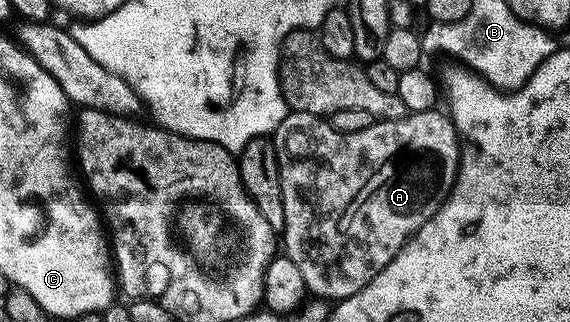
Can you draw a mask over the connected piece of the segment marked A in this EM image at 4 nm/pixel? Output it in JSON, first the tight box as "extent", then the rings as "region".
{"extent":[272,110,460,302],"region":[[[431,110],[429,112],[411,112],[399,120],[380,120],[368,125],[364,130],[356,130],[356,134],[340,134],[323,117],[304,114],[303,112],[287,111],[284,122],[272,133],[272,143],[278,155],[278,173],[280,174],[280,190],[284,194],[284,226],[281,235],[286,236],[284,255],[296,264],[305,284],[305,291],[315,297],[331,302],[346,300],[352,294],[364,290],[392,258],[410,240],[411,236],[436,214],[436,210],[446,200],[446,195],[454,186],[458,176],[460,159],[460,137],[454,129],[454,122],[445,111]]]}

